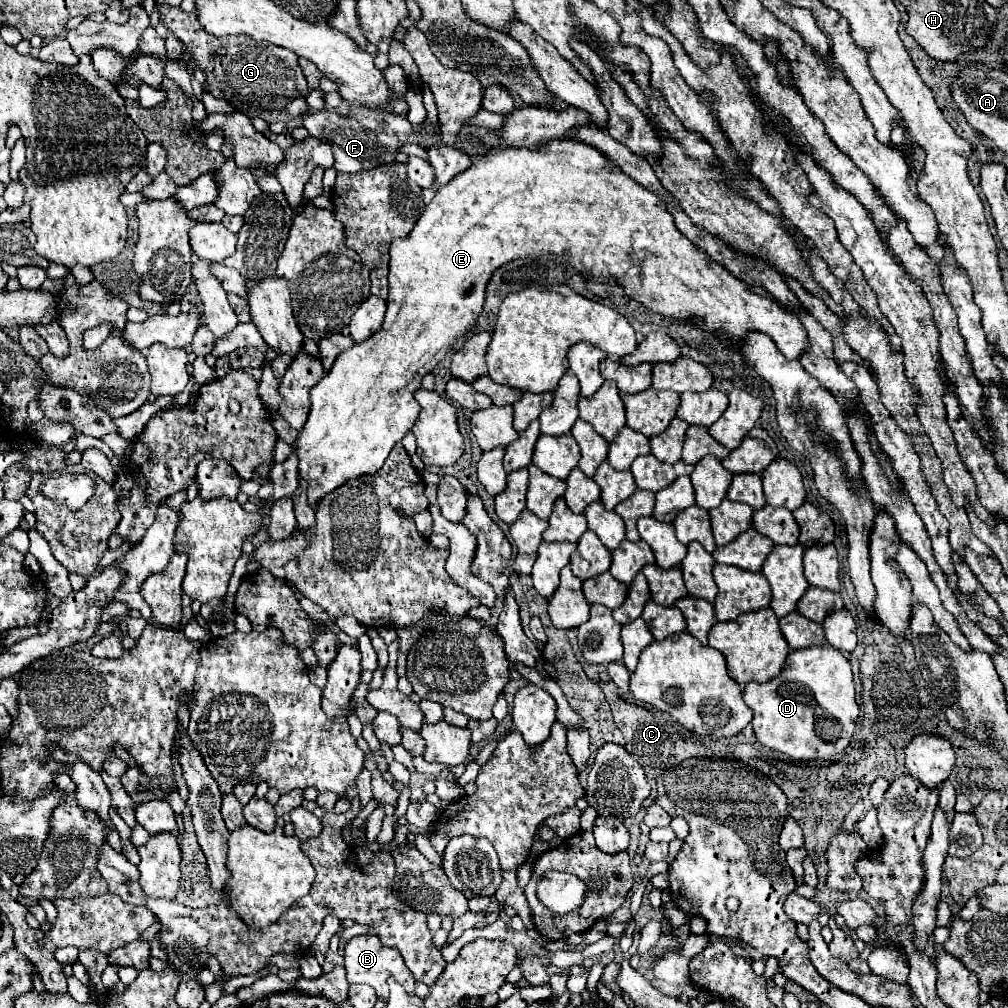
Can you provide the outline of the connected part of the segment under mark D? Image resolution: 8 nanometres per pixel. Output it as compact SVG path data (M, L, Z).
M830 644L790 652L778 676L768 682L746 684L744 702L754 710L752 726L758 742L780 752L776 754L778 758L772 758L772 770L768 774L778 788L810 786L810 764L818 762L818 756L846 752L860 714L850 664Z

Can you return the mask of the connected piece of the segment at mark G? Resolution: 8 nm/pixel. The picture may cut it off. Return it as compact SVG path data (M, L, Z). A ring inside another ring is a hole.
M160 6L164 26L176 34L184 46L190 48L192 58L204 70L206 80L210 84L210 94L214 98L228 100L240 112L248 116L260 116L270 122L270 100L296 100L308 96L308 84L298 66L298 56L286 48L278 48L272 44L258 44L246 36L230 36L230 38L214 38L208 32L202 32L194 12L184 12L172 6ZM216 48L226 48L226 56L216 56Z

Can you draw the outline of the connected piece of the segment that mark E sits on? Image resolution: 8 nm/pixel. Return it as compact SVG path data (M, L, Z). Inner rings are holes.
M550 140L550 142L546 142L538 150L496 148L496 150L490 150L490 154L474 160L472 166L468 170L464 170L462 174L458 174L450 184L442 186L436 192L436 196L432 198L432 202L426 206L424 214L416 222L416 226L410 232L410 236L406 240L394 240L392 242L392 246L390 246L390 272L388 272L390 294L388 294L388 300L386 300L388 310L386 310L382 328L372 336L372 340L364 340L362 344L356 344L354 348L342 352L338 356L338 360L334 362L332 370L328 374L324 374L324 378L310 390L310 402L312 402L310 416L308 416L304 428L300 430L298 438L296 438L294 452L298 456L300 478L304 478L308 482L306 496L308 496L308 504L312 508L316 508L316 504L326 494L330 494L332 490L340 488L348 480L360 478L364 474L376 474L382 468L382 464L388 458L388 454L394 448L394 444L398 444L406 436L406 432L410 432L410 428L414 426L414 420L418 418L418 412L420 412L420 404L414 400L414 392L420 388L420 382L422 382L424 374L428 374L435 368L433 366L436 365L436 358L442 358L458 342L458 338L462 338L472 328L472 324L478 320L478 316L482 312L482 304L484 304L484 290L486 290L486 284L488 284L490 276L494 274L494 270L498 270L502 264L506 264L510 260L516 260L516 258L542 258L544 256L549 256L555 260L561 260L561 257L564 256L564 260L566 259L570 266L574 266L582 276L586 276L592 282L614 278L624 288L624 292L630 298L638 300L640 304L644 304L652 312L670 314L672 318L676 318L680 322L688 322L692 326L700 326L706 334L718 336L728 348L736 350L742 344L742 340L746 338L746 334L750 334L750 332L762 332L762 334L770 336L774 340L774 344L780 348L780 352L788 360L800 358L810 348L806 328L798 320L798 316L794 316L784 306L780 306L764 288L744 284L742 280L734 278L722 264L712 262L710 256L706 256L696 244L692 244L674 226L672 214L666 210L664 200L660 202L660 198L654 196L650 190L646 190L638 182L630 180L630 176L626 176L624 172L618 172L618 168L614 168L614 164L610 164L610 160L606 160L606 156L602 156L602 152L598 152L596 148L590 148L588 144L582 144L582 142L576 142L576 140Z

